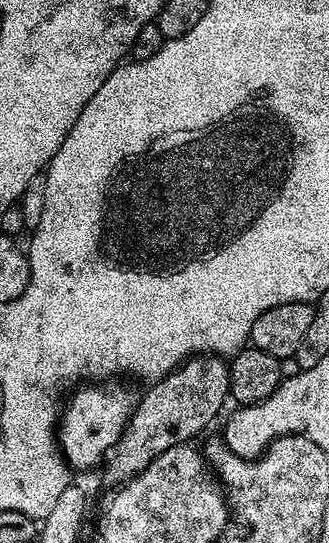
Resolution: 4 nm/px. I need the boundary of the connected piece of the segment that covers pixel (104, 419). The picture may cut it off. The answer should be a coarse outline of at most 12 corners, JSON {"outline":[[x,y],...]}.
{"outline":[[82,387],[56,427],[75,472],[97,468],[129,425],[122,387]]}

